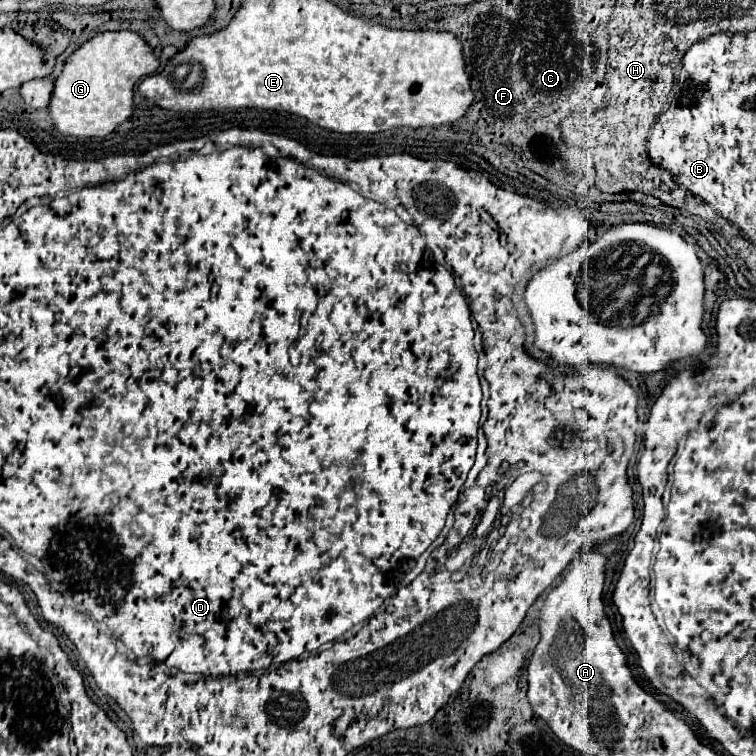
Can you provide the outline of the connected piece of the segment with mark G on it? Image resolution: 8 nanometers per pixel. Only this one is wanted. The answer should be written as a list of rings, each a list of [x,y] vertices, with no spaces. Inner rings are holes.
[[[108,31],[98,33],[88,43],[84,43],[80,49],[74,51],[74,55],[64,63],[62,75],[56,79],[52,103],[48,107],[52,121],[56,129],[62,135],[72,137],[106,137],[110,135],[120,123],[132,117],[134,111],[134,87],[142,77],[152,75],[158,69],[160,61],[154,55],[152,47],[136,33],[132,31]]]

